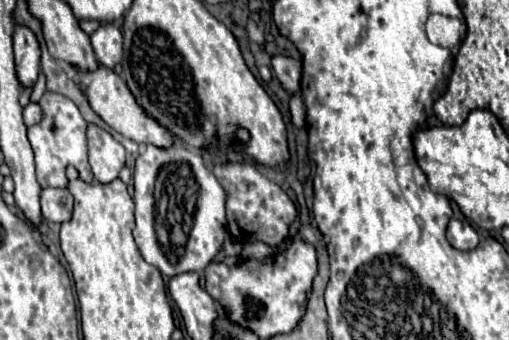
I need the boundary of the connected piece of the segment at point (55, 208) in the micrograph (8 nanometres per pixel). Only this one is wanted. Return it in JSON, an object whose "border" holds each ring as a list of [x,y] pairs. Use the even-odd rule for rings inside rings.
{"border":[[[44,188],[42,196],[42,214],[48,222],[68,222],[72,218],[72,194],[66,188]]]}

